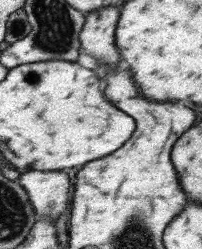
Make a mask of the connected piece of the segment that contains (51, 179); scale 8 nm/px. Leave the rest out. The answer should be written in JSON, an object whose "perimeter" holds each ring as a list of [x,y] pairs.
{"perimeter":[[[21,172],[18,183],[27,192],[32,206],[38,215],[56,222],[58,216],[66,210],[70,178],[64,172]]]}

